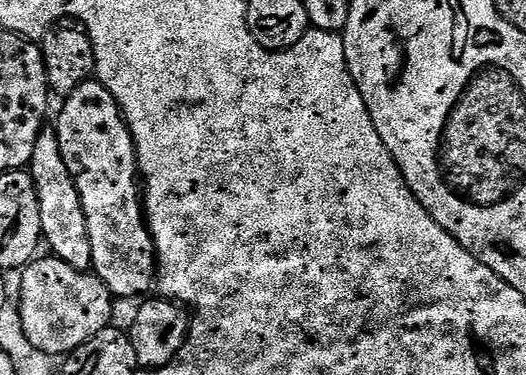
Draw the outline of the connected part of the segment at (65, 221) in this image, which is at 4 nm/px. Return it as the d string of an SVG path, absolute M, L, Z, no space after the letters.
M56 129L41 131L35 144L35 152L27 167L35 180L39 192L39 212L43 216L43 238L56 257L62 258L71 268L88 271L93 265L91 256L91 236L87 232L87 216L83 212L81 197L77 191L71 172L63 162L63 152L59 146Z

